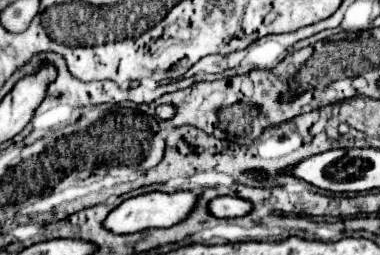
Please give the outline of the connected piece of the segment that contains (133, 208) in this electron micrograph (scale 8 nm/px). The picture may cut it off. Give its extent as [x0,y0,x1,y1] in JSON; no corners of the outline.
[104,192,200,234]

